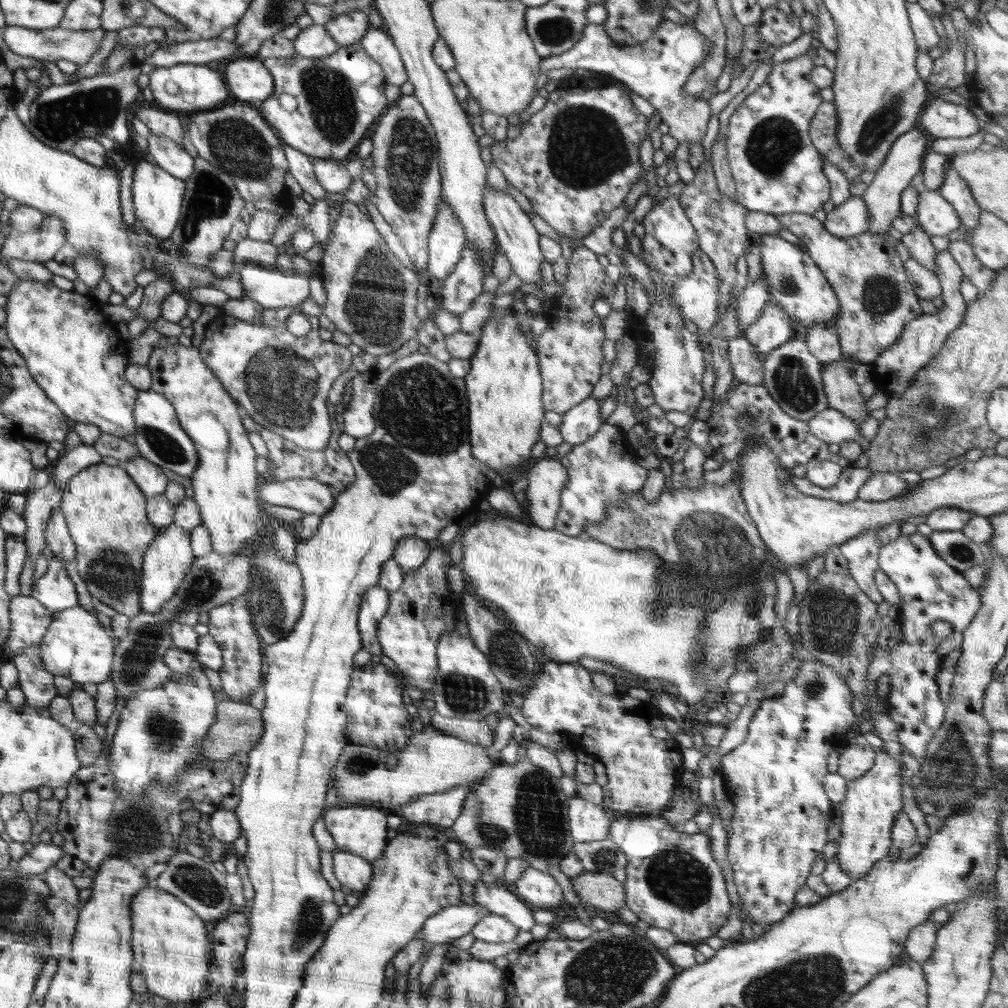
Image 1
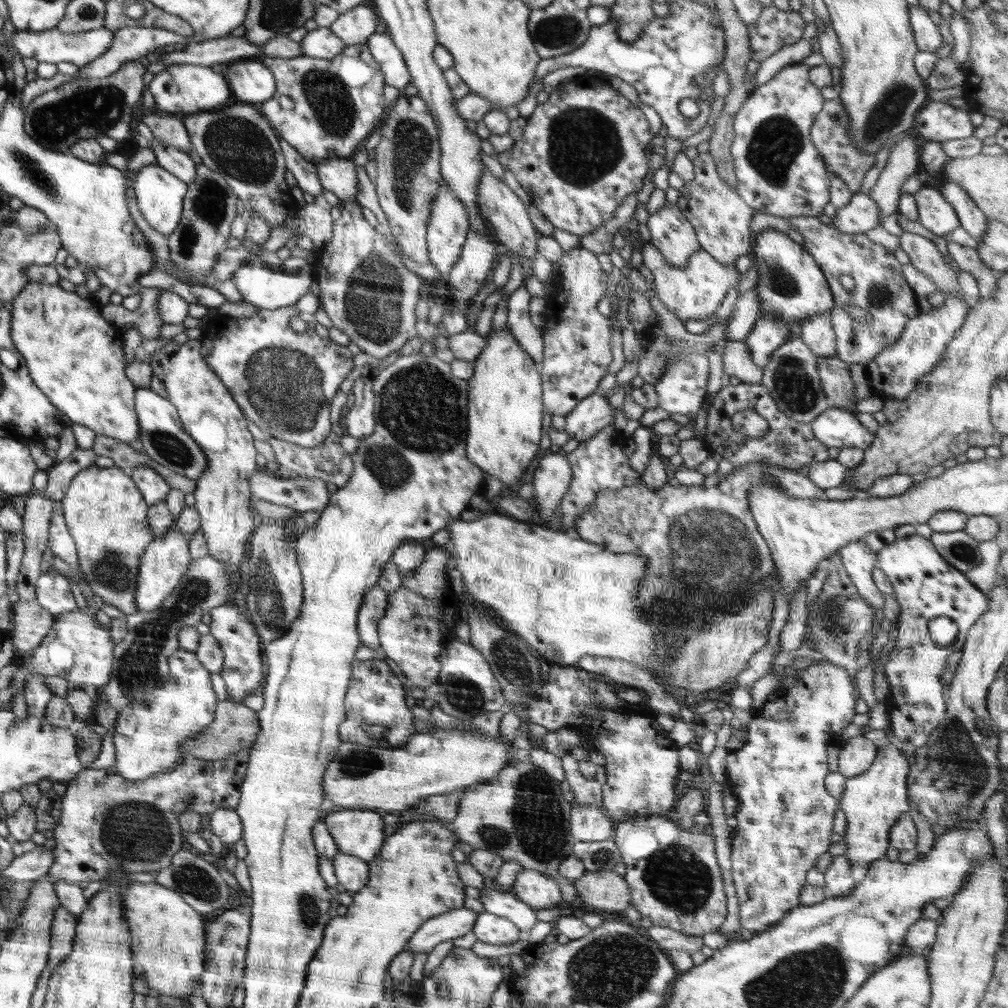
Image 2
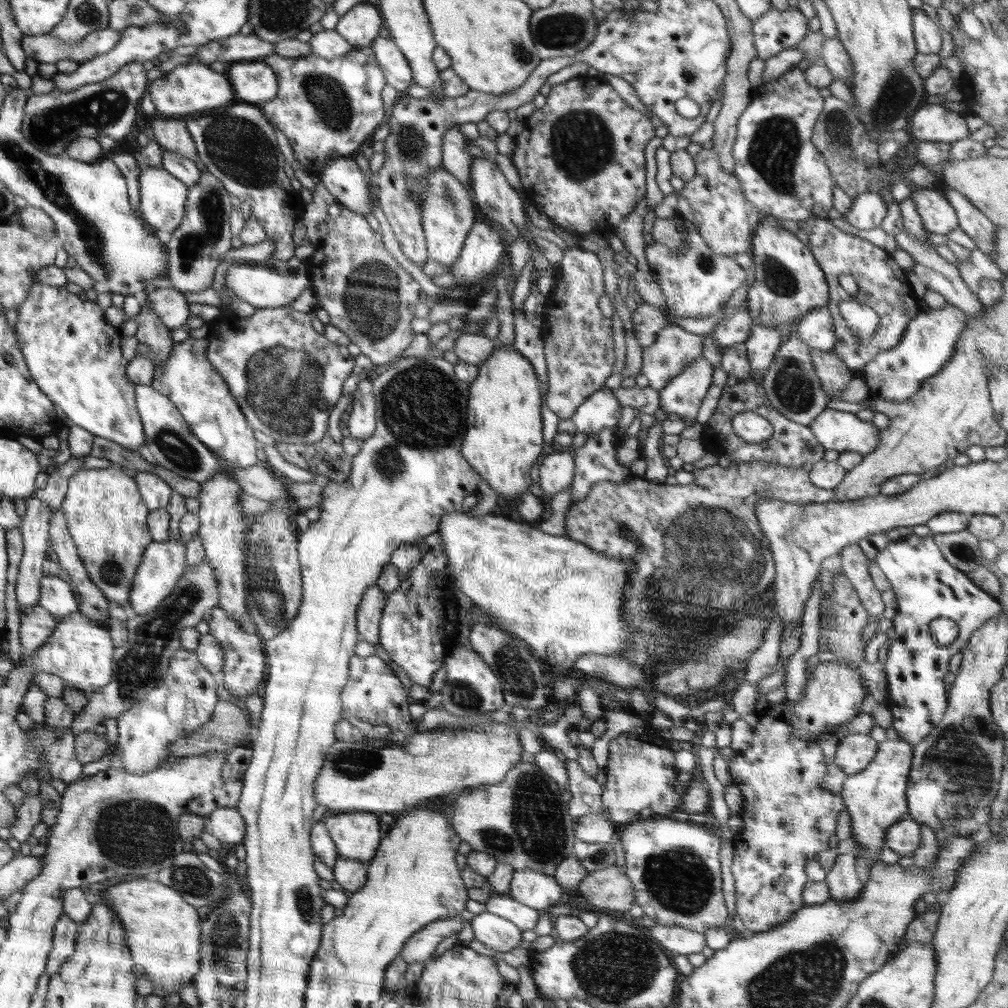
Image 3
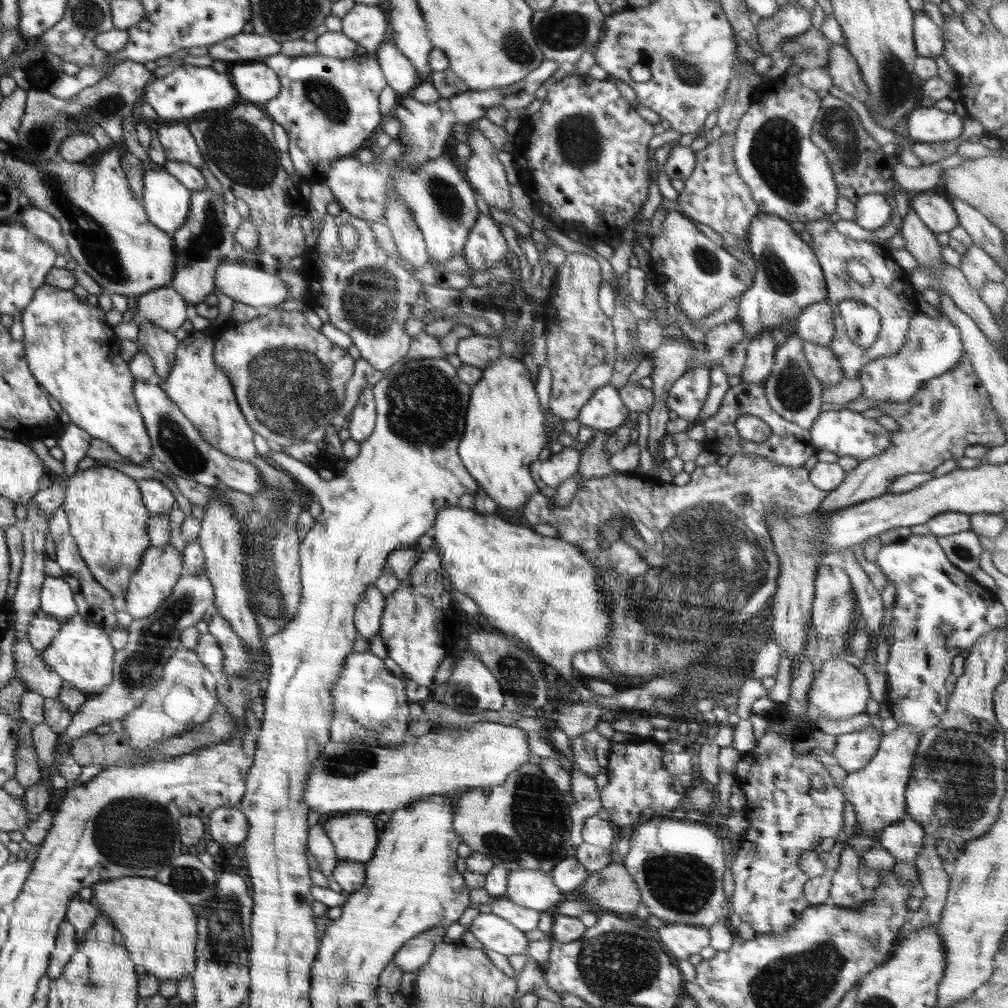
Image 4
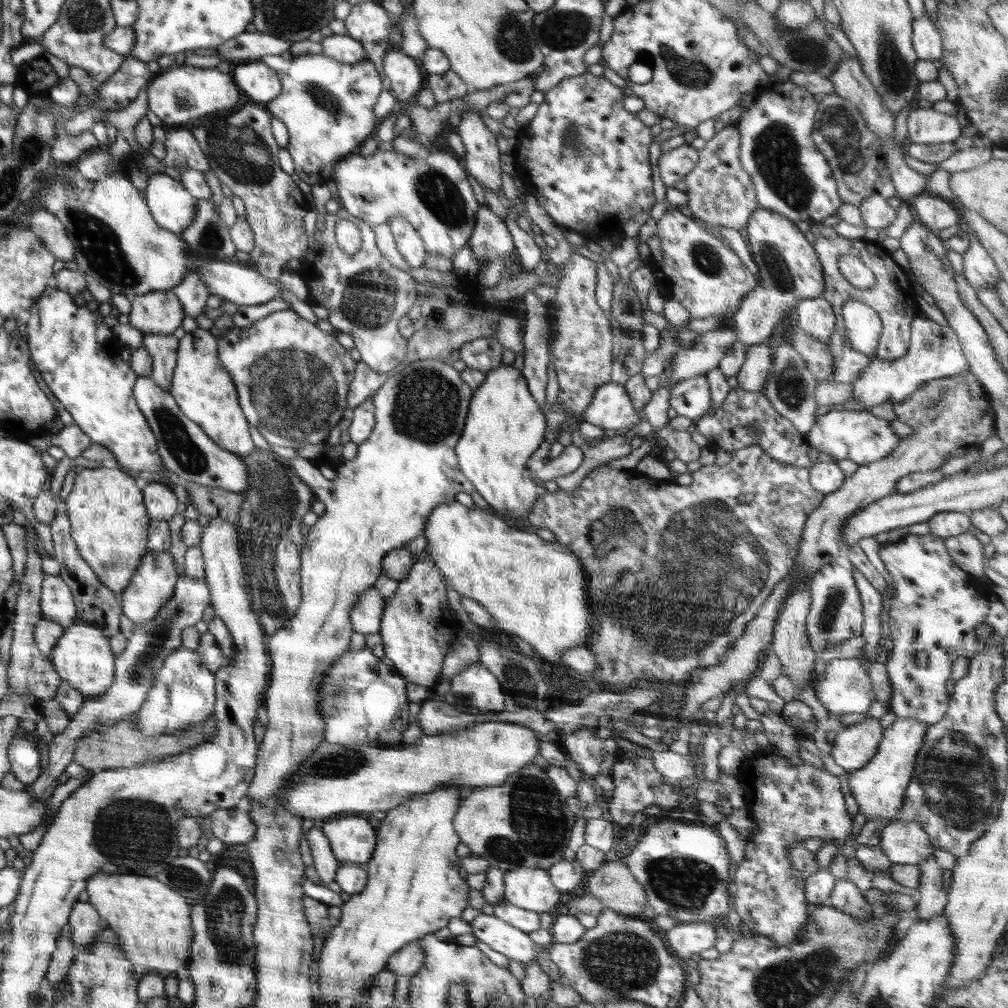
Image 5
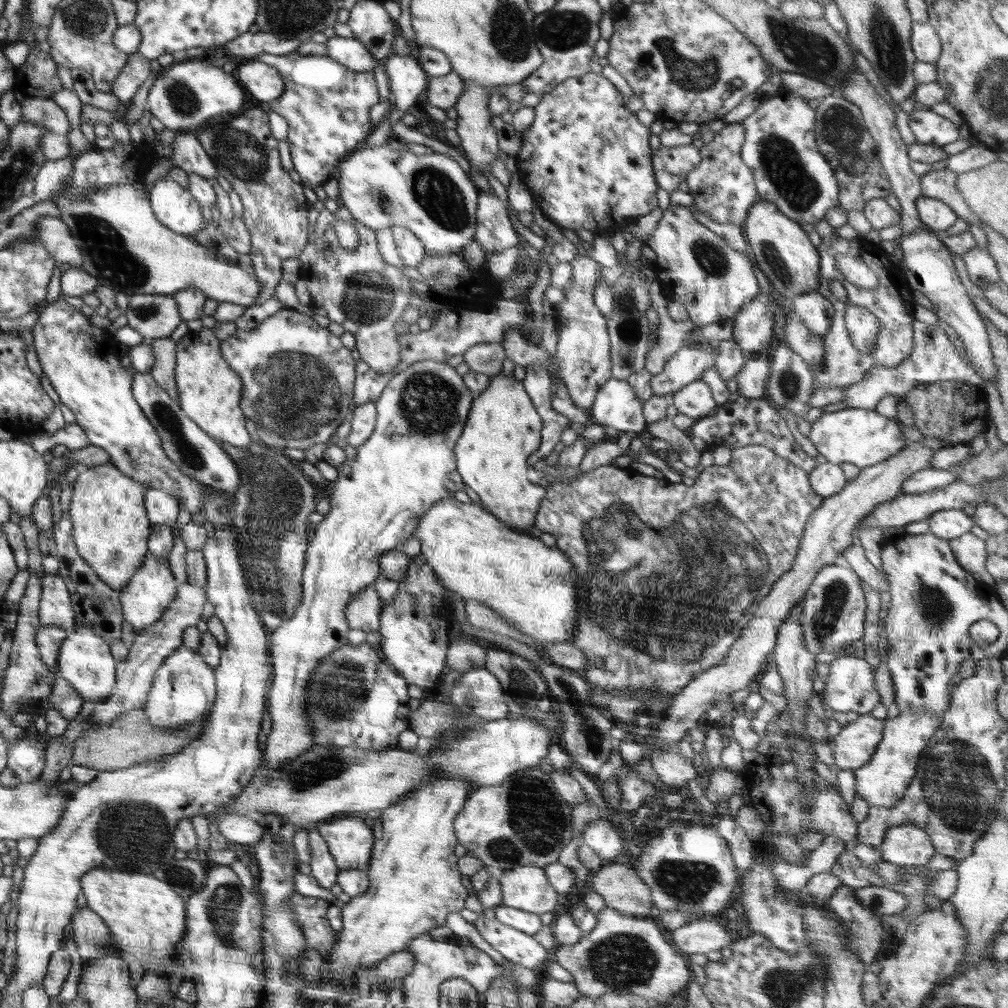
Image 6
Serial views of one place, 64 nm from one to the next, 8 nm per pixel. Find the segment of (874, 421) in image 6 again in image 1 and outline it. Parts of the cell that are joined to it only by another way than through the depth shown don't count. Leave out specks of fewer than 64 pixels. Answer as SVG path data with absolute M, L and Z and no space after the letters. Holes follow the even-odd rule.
M828 407L815 414L807 423L809 431L828 444L839 445L847 440L855 440L862 448L868 448L869 441L859 433L860 425L839 410Z

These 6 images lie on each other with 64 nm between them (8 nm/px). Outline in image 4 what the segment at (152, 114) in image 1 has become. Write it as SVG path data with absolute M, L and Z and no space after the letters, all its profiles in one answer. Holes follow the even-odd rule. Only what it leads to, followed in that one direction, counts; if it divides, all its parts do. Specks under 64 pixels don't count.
M182 123L160 124L155 133L158 133L166 159L187 162L199 169L204 166L200 149L187 126Z

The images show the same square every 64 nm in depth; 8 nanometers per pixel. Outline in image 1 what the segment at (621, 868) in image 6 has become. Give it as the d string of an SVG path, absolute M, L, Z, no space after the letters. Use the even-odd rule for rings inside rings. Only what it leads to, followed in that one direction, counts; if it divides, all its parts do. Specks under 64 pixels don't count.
M584 871L569 879L585 906L614 911L615 908L625 905L624 885L612 874Z

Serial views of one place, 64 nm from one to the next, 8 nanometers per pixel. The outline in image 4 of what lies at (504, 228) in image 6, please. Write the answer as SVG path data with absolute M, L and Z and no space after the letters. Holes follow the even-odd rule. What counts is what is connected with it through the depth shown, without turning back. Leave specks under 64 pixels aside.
M480 214L463 248L466 264L474 273L488 270L502 260L507 252L508 244L496 221L492 216Z

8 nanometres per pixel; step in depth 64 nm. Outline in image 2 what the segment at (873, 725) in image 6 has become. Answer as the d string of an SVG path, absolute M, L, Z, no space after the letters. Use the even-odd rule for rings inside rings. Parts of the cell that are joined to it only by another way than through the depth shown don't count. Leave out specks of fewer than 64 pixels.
M858 735L839 743L838 772L847 779L862 774L874 762L879 749L874 742Z

